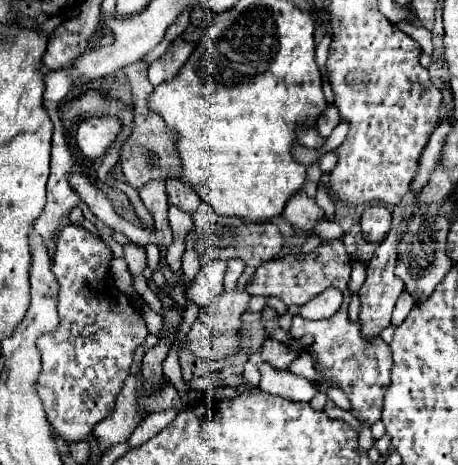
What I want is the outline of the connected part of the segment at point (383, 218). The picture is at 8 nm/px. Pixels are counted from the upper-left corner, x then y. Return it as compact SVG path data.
M368 206L362 214L360 228L366 242L380 242L390 232L392 214L386 206Z

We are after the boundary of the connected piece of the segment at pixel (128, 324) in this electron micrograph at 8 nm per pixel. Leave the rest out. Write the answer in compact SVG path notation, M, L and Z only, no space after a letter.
M72 224L60 230L52 260L52 272L60 286L60 324L54 332L46 332L36 340L42 356L36 392L44 404L54 440L66 446L84 442L94 424L110 416L116 396L128 378L134 352L148 336L142 314L106 272L110 260L112 250L100 236Z

